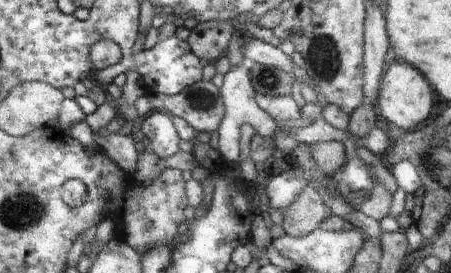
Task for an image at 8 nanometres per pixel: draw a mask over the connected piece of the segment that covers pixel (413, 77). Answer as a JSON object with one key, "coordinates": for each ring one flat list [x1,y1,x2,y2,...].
{"coordinates":[[392,62,386,72,383,72,379,84,378,101,376,102,374,111,381,114,394,124,400,126,404,130,414,129,420,122,424,122,434,106,434,94,432,88,428,84,427,77,414,68,414,66,406,64,406,62]]}

